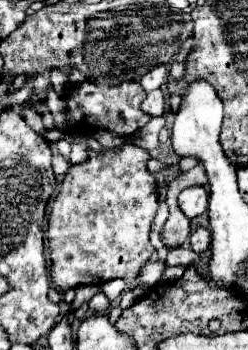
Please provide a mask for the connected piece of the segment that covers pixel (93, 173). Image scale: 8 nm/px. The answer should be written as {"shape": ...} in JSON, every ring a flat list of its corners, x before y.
{"shape":[[123,144,121,148,113,150,87,150,87,156,87,162,71,166,65,174,49,214,47,240,51,256,51,280,59,290,69,290,85,284,103,284,113,278,123,278,129,286,133,286,141,266,155,252,149,242,149,230,157,212,159,198,157,180,145,168,149,152,133,144]]}

